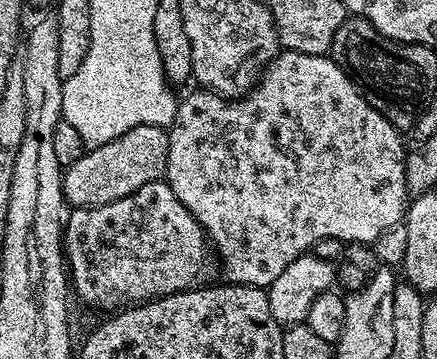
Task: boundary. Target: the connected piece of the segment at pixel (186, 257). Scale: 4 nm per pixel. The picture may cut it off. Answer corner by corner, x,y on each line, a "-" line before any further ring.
164,180
151,182
150,184
142,184
142,188
138,188
138,192
134,192
130,196
122,196
110,204
73,209
67,215
64,228
66,269
70,275
70,286
74,291
75,297
77,294
86,305
101,306
104,310
109,309
108,311
111,311
113,308
123,307
125,304
139,304
153,298
165,298
167,294
176,294
179,290
193,289
199,283
196,281
204,274
204,257
207,256
208,250
210,254
210,243
203,228
198,224
198,220
186,209
182,204
182,200
178,200
178,196
174,196
174,192
168,187
167,181

